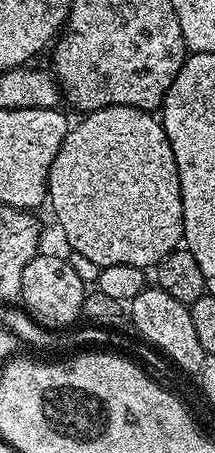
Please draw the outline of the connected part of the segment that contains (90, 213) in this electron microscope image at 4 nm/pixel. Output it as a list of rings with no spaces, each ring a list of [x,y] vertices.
[[[104,107],[98,111],[88,112],[84,117],[72,124],[63,141],[59,145],[59,153],[49,170],[49,194],[47,196],[48,206],[53,206],[53,215],[61,226],[67,242],[73,246],[76,254],[95,261],[95,265],[106,267],[107,265],[135,265],[146,269],[156,268],[161,259],[167,257],[171,252],[182,246],[185,237],[185,226],[183,225],[183,197],[179,185],[179,169],[175,165],[175,153],[171,149],[171,141],[167,141],[167,133],[163,129],[160,118],[156,114],[135,109],[134,107]]]

